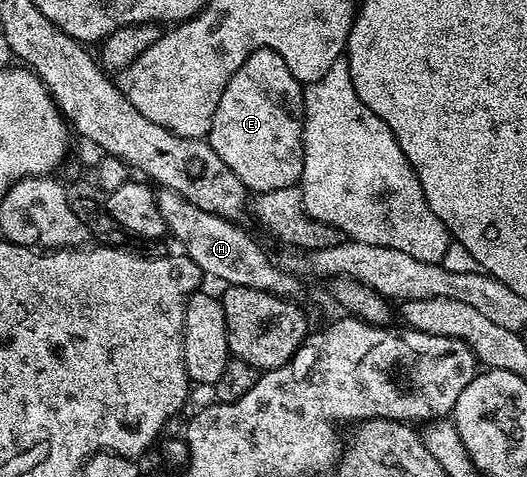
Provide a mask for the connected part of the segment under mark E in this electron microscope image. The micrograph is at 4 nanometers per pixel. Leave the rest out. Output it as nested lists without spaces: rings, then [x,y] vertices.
[[[258,50],[250,54],[245,60],[245,64],[241,64],[241,68],[237,68],[237,72],[233,72],[229,84],[225,84],[225,92],[221,92],[221,100],[217,100],[217,112],[213,112],[211,126],[207,129],[206,141],[210,142],[213,152],[217,152],[217,156],[221,156],[221,160],[225,160],[225,164],[229,164],[229,168],[233,168],[233,176],[237,176],[237,180],[241,180],[241,184],[247,187],[248,191],[264,194],[273,192],[277,188],[289,188],[302,179],[303,91],[304,87],[295,79],[293,72],[289,72],[289,64],[285,64],[285,60],[272,50]]]

